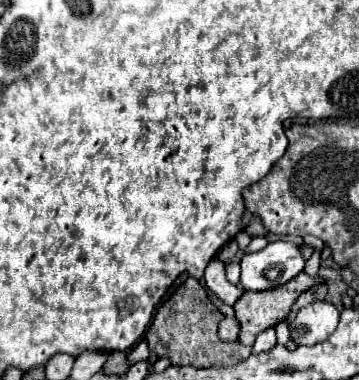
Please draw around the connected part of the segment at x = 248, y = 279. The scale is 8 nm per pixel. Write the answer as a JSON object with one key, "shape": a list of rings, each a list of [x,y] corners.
{"shape":[[[278,240],[254,254],[244,254],[240,268],[240,286],[260,292],[282,286],[300,274],[304,270],[304,258],[298,246]]]}

